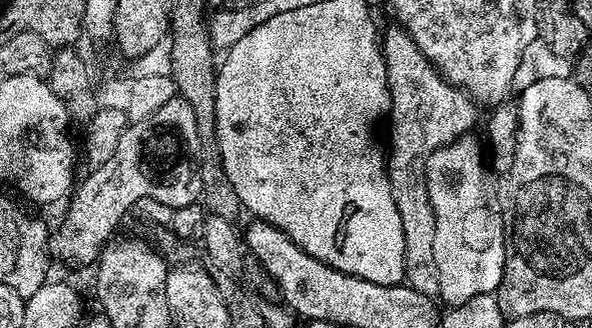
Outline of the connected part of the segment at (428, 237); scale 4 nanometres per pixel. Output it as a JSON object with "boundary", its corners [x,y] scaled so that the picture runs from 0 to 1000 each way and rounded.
{"boundary":[[[674,76],[647,85],[645,140],[652,186],[652,247],[659,271],[662,323],[655,375],[655,448],[652,436],[652,506],[659,576],[666,588],[666,625],[672,625],[672,662],[679,662],[679,723],[682,726],[682,863],[706,881],[706,893],[736,905],[743,896],[740,869],[740,808],[733,796],[733,637],[726,625],[726,588],[720,570],[716,518],[730,463],[760,442],[769,424],[782,424],[804,375],[813,329],[789,277],[757,253],[736,201],[699,137],[699,125]]]}

